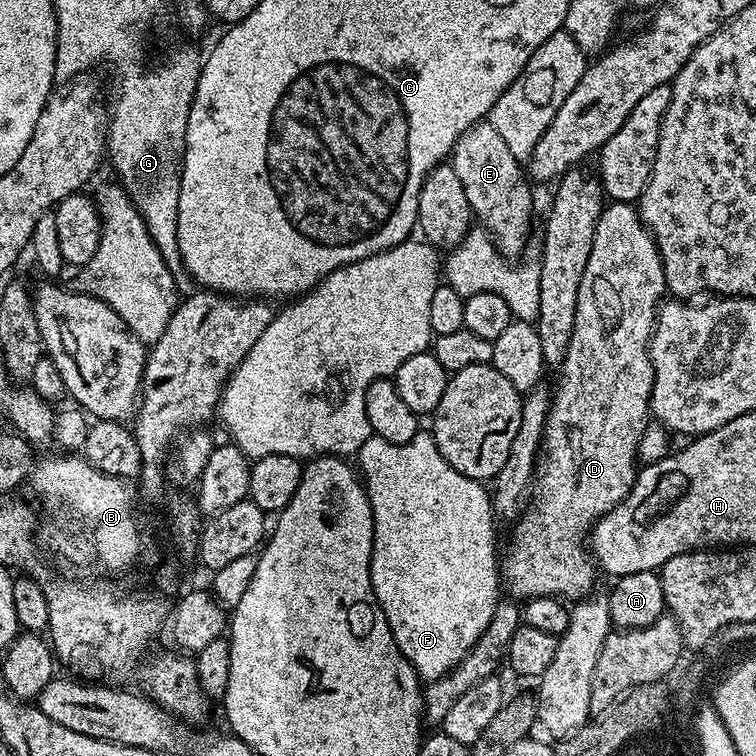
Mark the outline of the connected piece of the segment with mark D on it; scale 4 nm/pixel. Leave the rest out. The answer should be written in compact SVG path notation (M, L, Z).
M609 203L598 218L598 226L594 226L594 246L590 246L590 258L586 261L586 274L582 274L582 286L578 286L578 310L574 314L574 334L570 334L570 346L566 350L566 358L560 363L558 375L560 381L550 396L548 417L544 422L542 439L542 458L537 459L534 467L534 479L530 489L530 503L526 511L515 521L516 529L512 532L512 545L508 548L508 557L499 561L502 588L509 597L525 602L539 596L553 596L564 602L579 602L593 591L596 584L598 565L586 541L590 536L592 525L596 524L618 502L626 498L626 494L634 486L638 471L636 451L642 442L642 434L648 429L652 410L652 387L654 386L654 366L650 358L650 342L652 331L656 328L656 314L665 299L666 285L664 282L664 267L660 261L660 249L656 247L648 227L640 221L639 211L632 204Z

